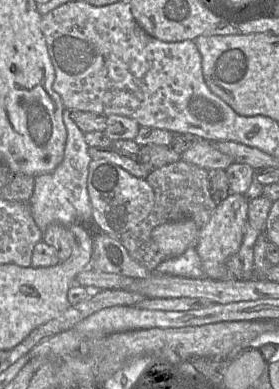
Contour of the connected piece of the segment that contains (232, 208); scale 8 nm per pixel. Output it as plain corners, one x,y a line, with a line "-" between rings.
230,193
226,199
217,204
208,223
199,230
198,239
195,243
206,277
214,280
231,278
226,267
226,260
240,249
247,222
248,202
244,195

